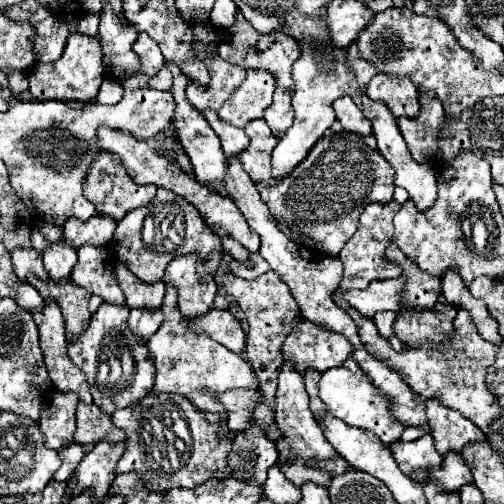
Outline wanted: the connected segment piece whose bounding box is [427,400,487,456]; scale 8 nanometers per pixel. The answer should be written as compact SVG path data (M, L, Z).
M427 400L427 418L431 424L431 436L439 454L461 452L471 442L483 442L487 436L463 414L443 406L439 400Z

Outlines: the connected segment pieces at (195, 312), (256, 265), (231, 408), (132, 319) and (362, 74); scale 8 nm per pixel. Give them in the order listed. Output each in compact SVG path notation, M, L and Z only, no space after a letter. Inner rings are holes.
M195 254L177 256L169 262L163 282L175 286L179 296L179 312L185 318L203 316L213 308L213 298L217 294L217 284L213 274L219 268L221 256L211 256L209 260L199 260Z
M251 254L249 264L231 260L229 270L235 272L237 276L241 276L241 278L257 278L257 276L261 276L261 274L265 274L269 270L269 264L259 254Z
M229 390L225 394L219 394L219 400L223 402L227 414L229 414L229 430L245 430L251 420L251 410L255 408L259 400L259 392L253 390Z
M131 310L129 320L127 320L131 332L139 338L145 338L145 340L151 338L151 334L155 334L155 330L161 326L161 322L163 322L161 310L155 310L155 312L151 312L151 310Z
M351 44L351 46L347 48L347 66L351 66L351 70L353 70L355 76L357 76L357 82L359 82L361 92L365 92L369 80L377 74L377 70L375 70L369 62L365 62L365 60L359 56L355 44Z

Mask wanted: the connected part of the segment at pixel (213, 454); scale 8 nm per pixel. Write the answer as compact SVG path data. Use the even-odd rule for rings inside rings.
M149 392L137 406L115 410L111 420L127 434L125 452L117 460L115 474L133 470L143 478L145 488L151 492L193 488L211 478L227 478L229 474L225 456L231 440L217 436L221 416L195 410L195 406L179 394Z

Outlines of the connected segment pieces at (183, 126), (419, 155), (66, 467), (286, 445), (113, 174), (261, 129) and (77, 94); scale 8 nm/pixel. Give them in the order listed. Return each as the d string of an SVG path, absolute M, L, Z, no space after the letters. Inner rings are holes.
M167 64L167 68L173 72L173 98L175 98L175 124L177 124L177 130L179 130L179 140L183 144L183 150L187 152L191 164L193 164L193 170L195 170L195 180L201 184L201 186L207 186L209 190L215 190L217 194L223 194L225 190L225 170L227 170L227 156L223 154L221 150L221 142L217 138L217 134L211 130L209 122L199 114L195 112L193 106L189 106L187 98L185 98L185 86L189 84L187 76L181 74L181 70L173 64Z
M419 94L421 114L417 118L397 118L401 134L409 146L409 152L415 162L423 164L435 158L439 146L439 134L443 130L443 106L435 94Z
M71 444L63 450L59 450L59 458L61 458L61 466L59 470L53 474L53 480L57 482L67 482L67 478L73 474L73 470L77 468L77 464L83 460L83 456L91 450L93 446L77 446Z
M287 360L283 362L283 370L279 374L275 422L277 422L279 430L283 430L283 438L279 438L279 442L275 442L275 446L279 450L277 464L283 470L283 474L287 474L287 480L295 482L295 486L303 486L305 482L315 482L315 484L327 488L331 482L331 474L319 470L317 466L311 466L311 462L329 462L331 458L337 456L337 450L327 442L327 438L323 436L323 430L319 428L317 420L313 418L313 414L309 410L309 398L307 398L305 386L303 386L303 376L299 376L295 372L293 364ZM283 458L291 458L291 466L287 466L283 462Z
M103 150L103 154L97 156L97 160L93 162L93 166L91 166L89 174L87 174L85 196L95 204L97 212L99 212L101 216L109 216L109 218L113 218L113 220L117 220L117 222L119 222L129 210L141 208L143 204L149 204L149 202L153 200L155 192L157 192L155 186L139 186L139 184L135 184L135 182L131 180L131 176L125 172L121 160L119 160L115 154L107 152L107 150Z
M253 120L245 126L245 132L251 140L249 148L239 154L243 170L251 176L255 184L271 186L271 152L277 144L277 138L271 134L265 120Z
M71 34L65 46L65 52L59 60L51 64L35 64L29 74L29 92L35 100L79 100L89 102L97 96L103 82L103 64L99 38Z

